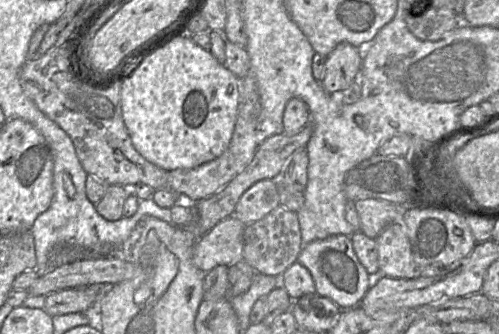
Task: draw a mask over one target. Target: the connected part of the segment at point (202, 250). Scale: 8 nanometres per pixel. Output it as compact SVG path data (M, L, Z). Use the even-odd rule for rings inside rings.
M230 216L216 224L200 237L193 249L194 265L208 272L219 265L232 266L243 260L243 233L245 225Z

